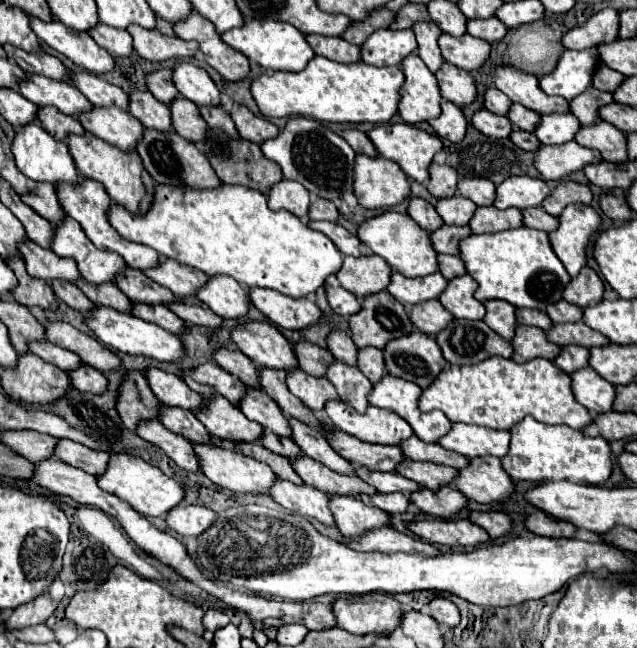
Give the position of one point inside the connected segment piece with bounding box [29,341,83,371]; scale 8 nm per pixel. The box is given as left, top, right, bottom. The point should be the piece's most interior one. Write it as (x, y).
(67, 360)

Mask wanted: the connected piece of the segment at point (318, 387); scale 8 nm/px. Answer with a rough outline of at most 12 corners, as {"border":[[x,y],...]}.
{"border":[[301,369],[287,373],[287,387],[313,411],[339,401],[329,379]]}

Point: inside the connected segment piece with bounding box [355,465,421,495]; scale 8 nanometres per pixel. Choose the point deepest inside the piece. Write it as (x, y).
(385, 482)

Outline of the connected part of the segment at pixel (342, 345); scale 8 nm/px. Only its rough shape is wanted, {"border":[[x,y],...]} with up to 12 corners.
{"border":[[331,331],[329,351],[345,365],[357,365],[357,347],[343,331]]}

